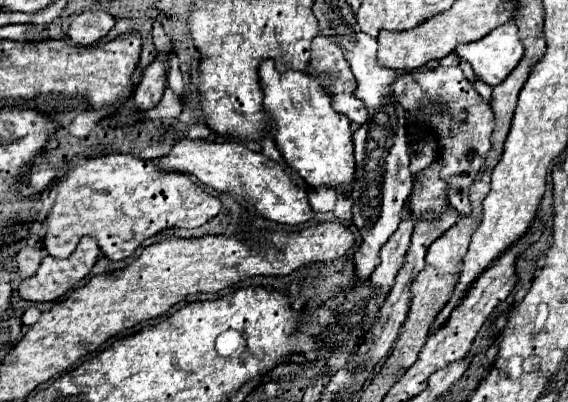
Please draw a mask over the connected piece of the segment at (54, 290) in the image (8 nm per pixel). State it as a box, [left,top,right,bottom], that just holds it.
[18,236,100,302]

